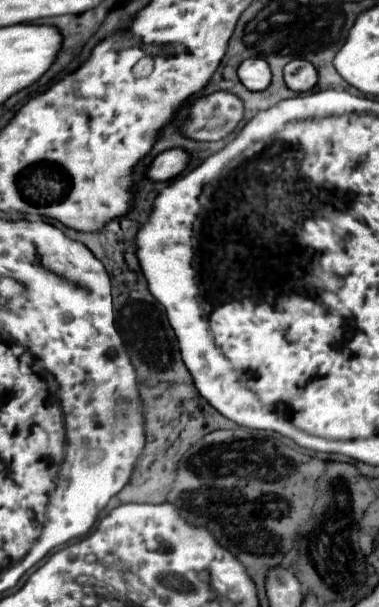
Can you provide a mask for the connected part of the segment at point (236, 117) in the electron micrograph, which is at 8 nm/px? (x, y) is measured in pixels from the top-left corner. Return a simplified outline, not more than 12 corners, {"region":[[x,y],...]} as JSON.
{"region":[[226,91],[198,97],[182,133],[220,141],[244,119]]}

